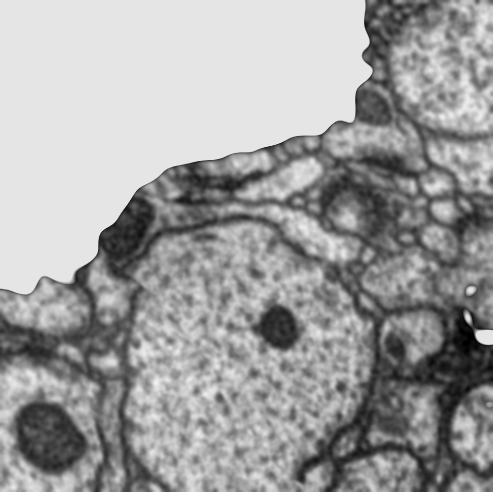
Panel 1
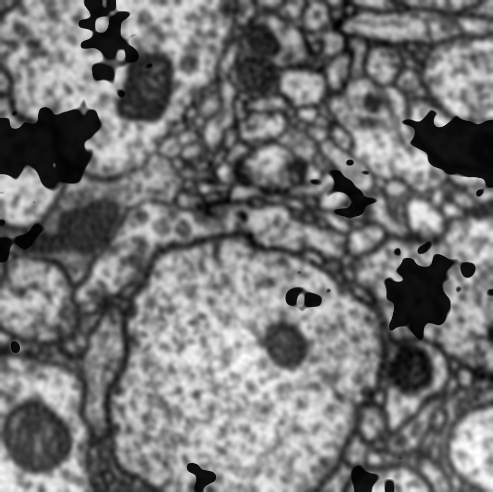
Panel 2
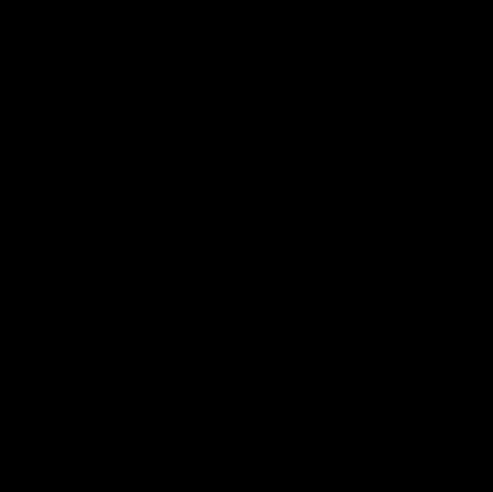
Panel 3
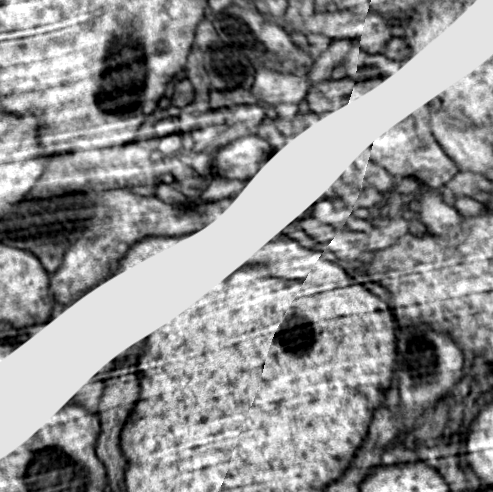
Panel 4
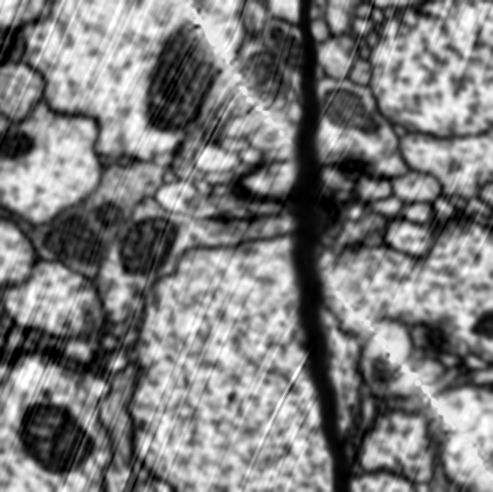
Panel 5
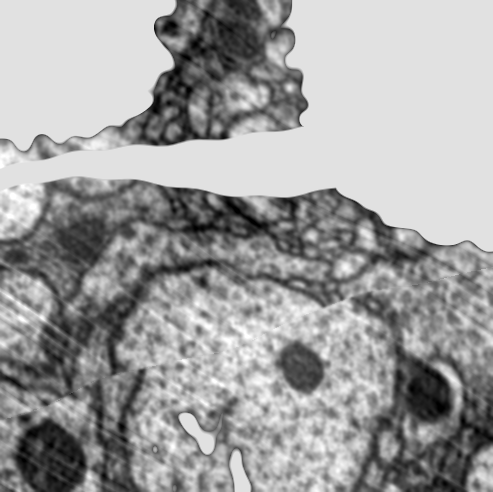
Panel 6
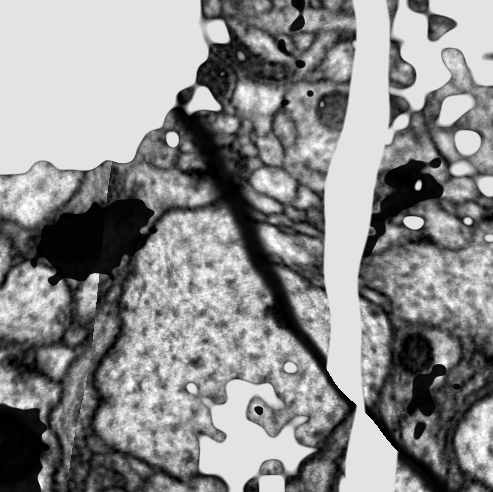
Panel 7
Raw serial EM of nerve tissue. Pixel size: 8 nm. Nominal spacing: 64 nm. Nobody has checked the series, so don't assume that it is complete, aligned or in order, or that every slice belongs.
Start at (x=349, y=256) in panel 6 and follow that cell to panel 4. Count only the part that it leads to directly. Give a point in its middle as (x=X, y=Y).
(x=381, y=239)

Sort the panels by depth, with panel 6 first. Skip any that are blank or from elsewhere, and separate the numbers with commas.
6, 2, 4, 7, 5, 1

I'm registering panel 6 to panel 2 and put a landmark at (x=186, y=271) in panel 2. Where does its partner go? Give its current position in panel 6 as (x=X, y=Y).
(x=174, y=297)

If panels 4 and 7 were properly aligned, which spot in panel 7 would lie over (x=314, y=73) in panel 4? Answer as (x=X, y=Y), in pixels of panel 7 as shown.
(x=294, y=75)

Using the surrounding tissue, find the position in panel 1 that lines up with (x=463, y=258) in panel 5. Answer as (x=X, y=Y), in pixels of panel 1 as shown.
(x=487, y=255)

